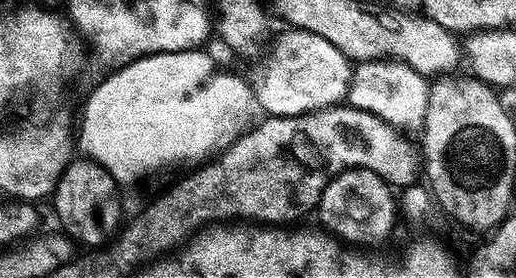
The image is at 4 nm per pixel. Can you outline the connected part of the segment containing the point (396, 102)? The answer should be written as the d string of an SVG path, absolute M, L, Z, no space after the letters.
M387 59L361 61L353 67L353 79L349 82L348 106L371 113L394 128L398 133L420 132L425 126L430 84L426 76L415 73L402 63Z

